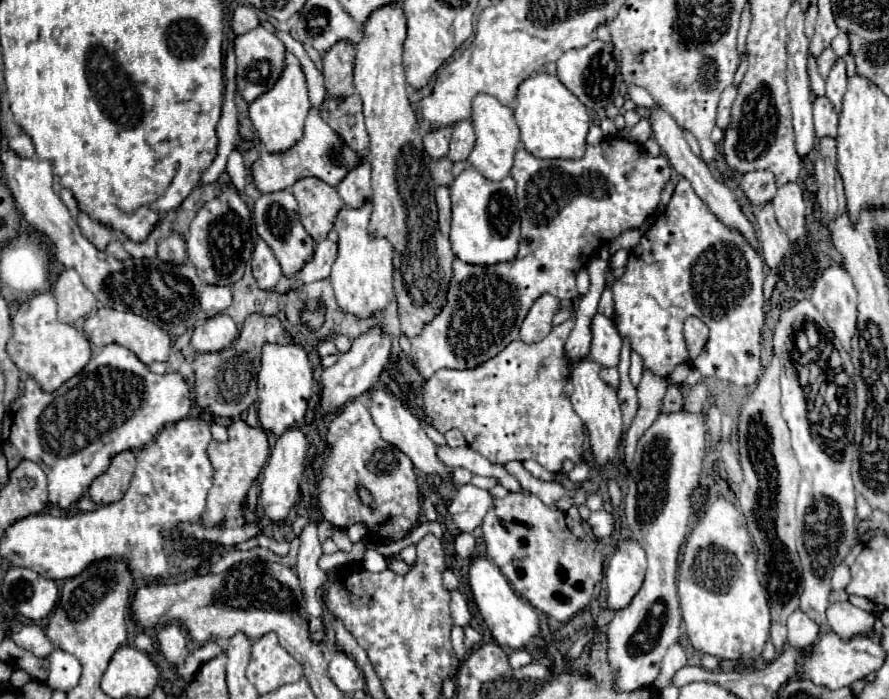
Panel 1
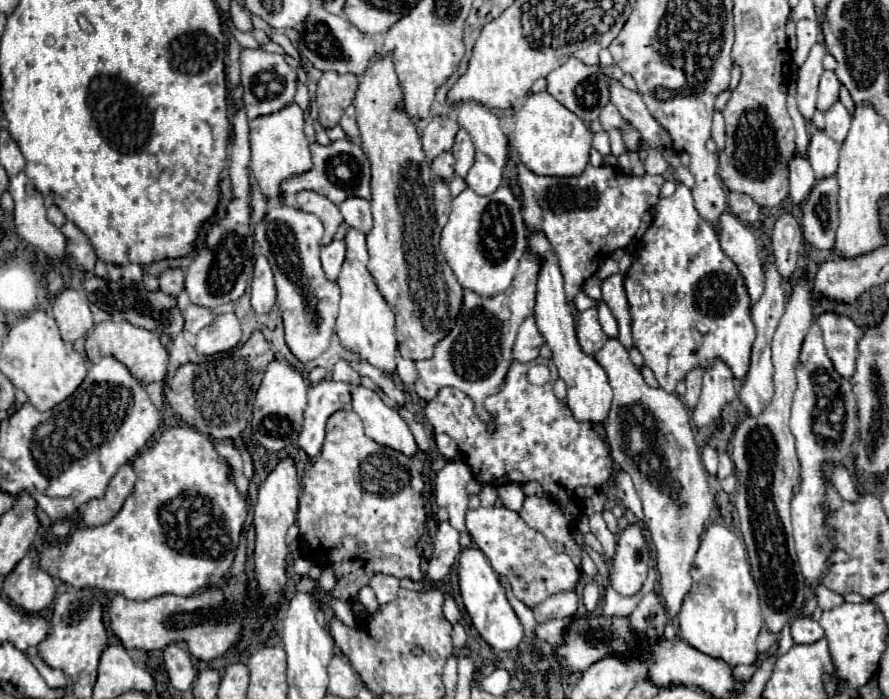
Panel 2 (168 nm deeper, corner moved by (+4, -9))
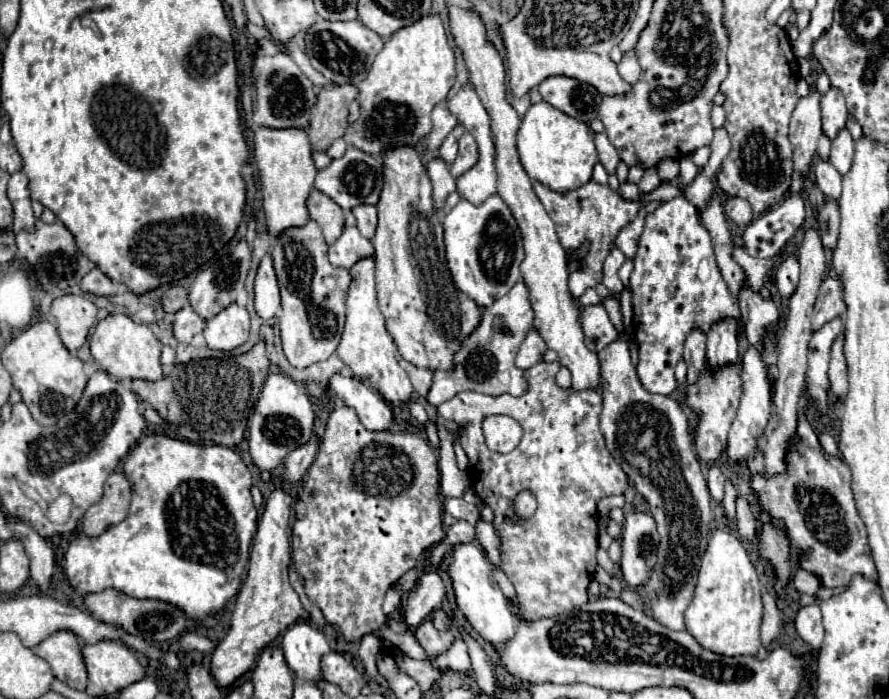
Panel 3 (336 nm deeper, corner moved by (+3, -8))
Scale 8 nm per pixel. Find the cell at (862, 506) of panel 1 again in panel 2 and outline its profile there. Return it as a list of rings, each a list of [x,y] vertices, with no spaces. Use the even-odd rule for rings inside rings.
[[[833,465],[831,467],[831,481],[833,485],[837,487],[839,495],[843,499],[849,499],[849,501],[855,501],[855,481],[851,477],[851,473],[843,467],[843,465]]]

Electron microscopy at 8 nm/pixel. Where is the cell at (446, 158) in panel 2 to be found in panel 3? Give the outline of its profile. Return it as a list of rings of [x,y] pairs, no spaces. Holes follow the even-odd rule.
[[[458,124],[448,136],[446,136],[446,140],[442,142],[442,146],[440,146],[440,158],[446,162],[446,164],[452,164],[454,160],[456,160],[456,152],[458,152],[458,140],[460,140],[460,136],[464,134],[464,126],[462,124]]]

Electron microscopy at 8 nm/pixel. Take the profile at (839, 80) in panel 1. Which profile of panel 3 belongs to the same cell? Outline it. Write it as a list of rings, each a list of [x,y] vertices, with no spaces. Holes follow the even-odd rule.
[[[842,128],[836,138],[832,140],[832,152],[830,152],[830,162],[836,166],[840,174],[846,174],[852,166],[852,156],[854,156],[854,140],[848,132],[848,128]]]

